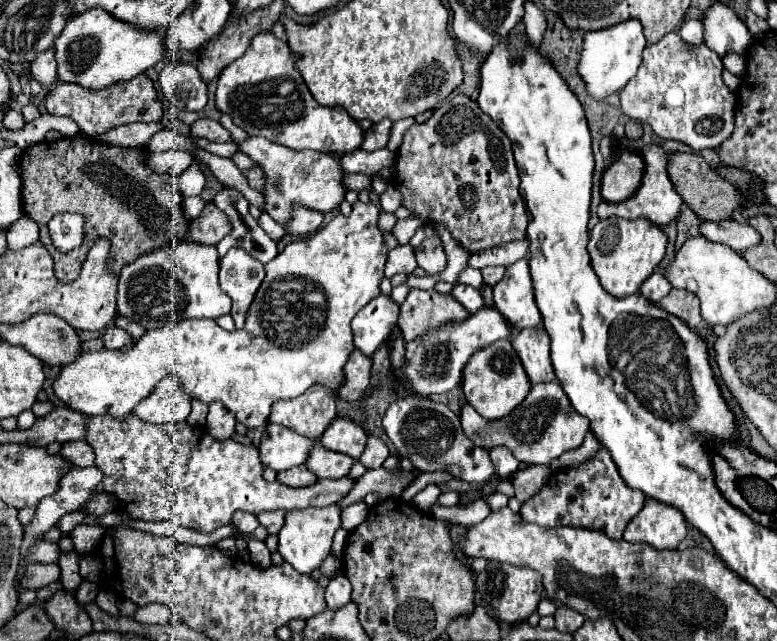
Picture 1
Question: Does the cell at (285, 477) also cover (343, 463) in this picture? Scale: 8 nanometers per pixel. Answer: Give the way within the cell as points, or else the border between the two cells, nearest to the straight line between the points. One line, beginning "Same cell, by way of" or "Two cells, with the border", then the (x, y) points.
Two cells, with the border (305, 464), (308, 467), (308, 470), (310, 470), (310, 472), (313, 472), (319, 479)

